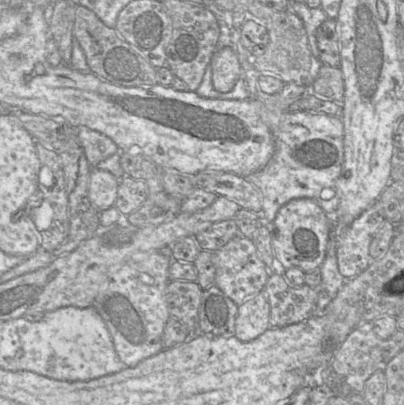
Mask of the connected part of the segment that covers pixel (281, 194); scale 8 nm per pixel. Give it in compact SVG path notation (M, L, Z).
M262 105L262 121L274 137L275 151L267 165L246 179L261 193L261 217L271 224L279 209L292 199L310 198L329 216L339 206L337 181L344 159L344 126L340 117L320 112L274 113Z

